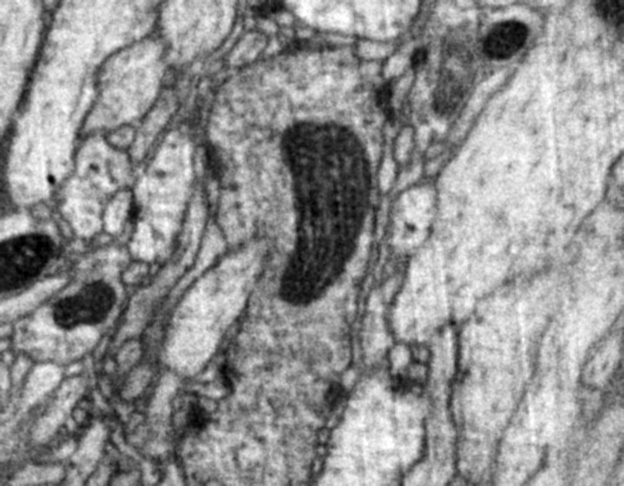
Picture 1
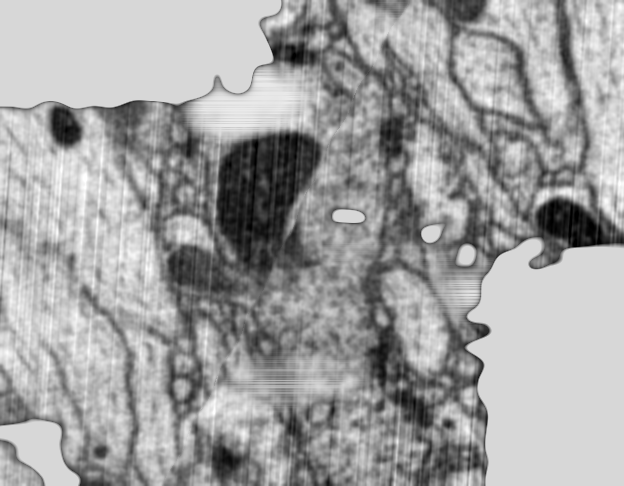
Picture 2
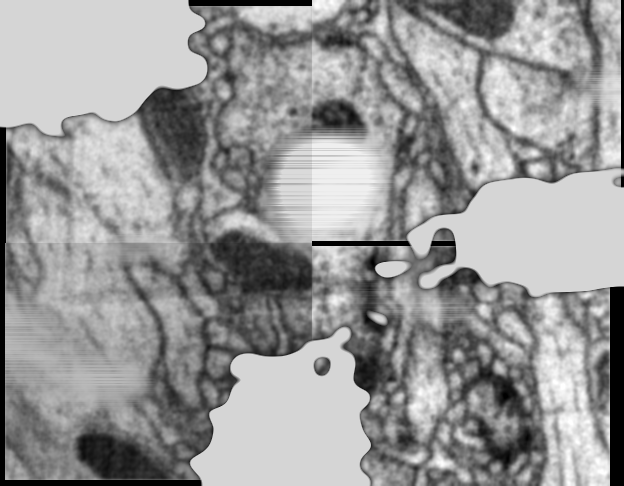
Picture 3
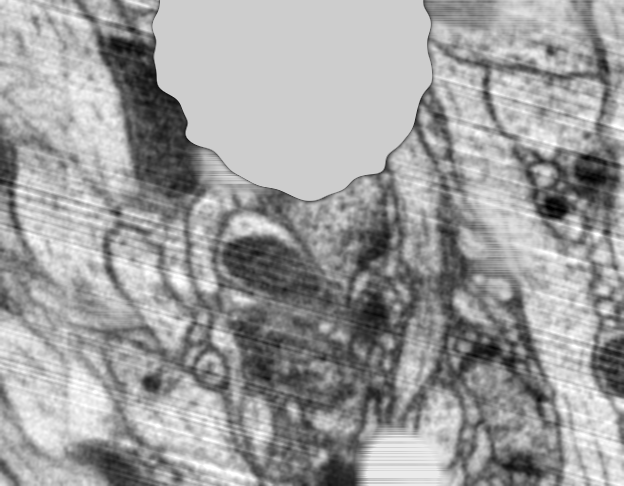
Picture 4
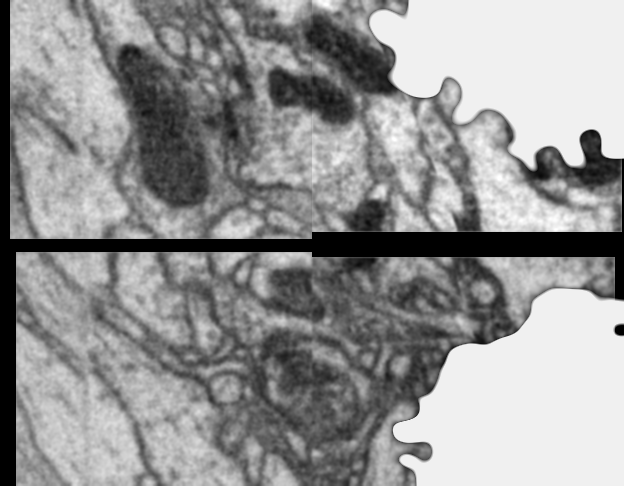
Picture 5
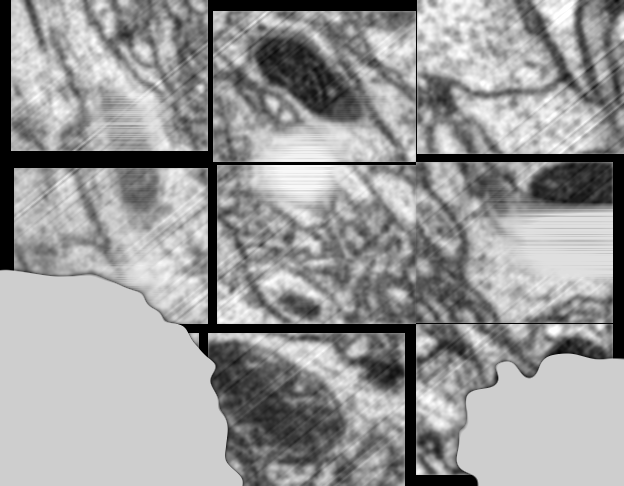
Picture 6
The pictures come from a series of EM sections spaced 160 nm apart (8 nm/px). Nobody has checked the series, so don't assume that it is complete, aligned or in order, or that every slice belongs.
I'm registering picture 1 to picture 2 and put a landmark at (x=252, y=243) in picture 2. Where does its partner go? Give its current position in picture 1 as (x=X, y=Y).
(x=337, y=229)

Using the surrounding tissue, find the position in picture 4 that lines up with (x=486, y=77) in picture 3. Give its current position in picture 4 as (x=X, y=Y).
(x=489, y=80)

